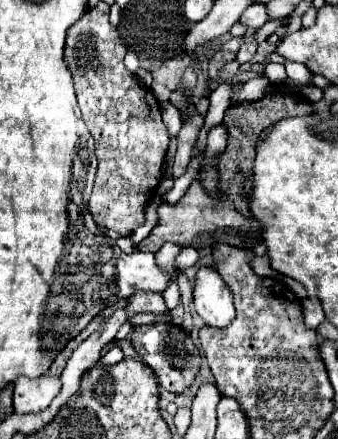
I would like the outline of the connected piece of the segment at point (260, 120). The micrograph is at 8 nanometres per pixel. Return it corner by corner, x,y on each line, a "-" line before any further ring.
273,85
273,89
259,99
257,103
239,103
233,105
225,111
225,123
227,123
227,131
229,131
229,139
227,139
227,149
225,153
217,159
219,161
219,171
221,171
221,189
227,187
229,179
235,175
235,167
241,171
241,175
245,179
251,177
251,165
253,165
253,155
255,155
255,145
257,139
261,135
261,131
265,131
267,127
271,127
273,123
287,119
287,117
299,117
299,115
311,115
313,113
313,105
309,105
305,99
301,99
295,93
287,93
281,95
277,85

